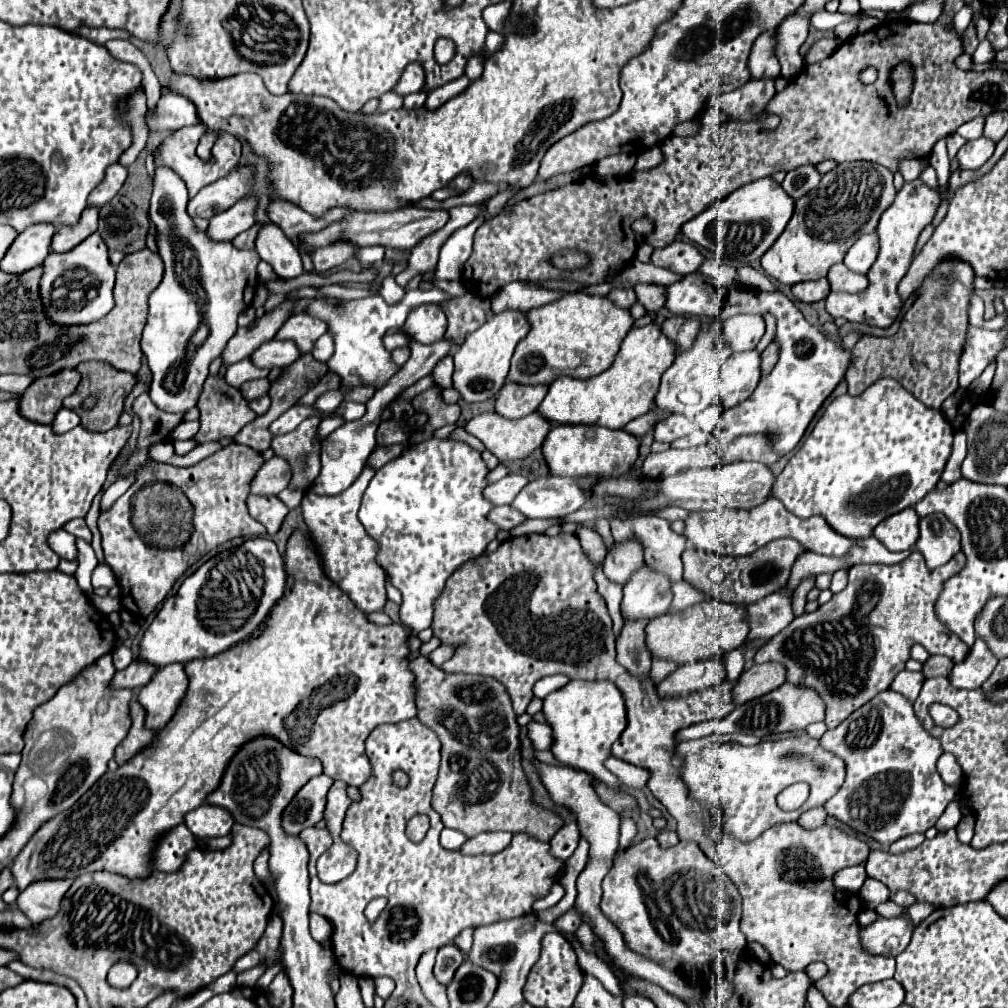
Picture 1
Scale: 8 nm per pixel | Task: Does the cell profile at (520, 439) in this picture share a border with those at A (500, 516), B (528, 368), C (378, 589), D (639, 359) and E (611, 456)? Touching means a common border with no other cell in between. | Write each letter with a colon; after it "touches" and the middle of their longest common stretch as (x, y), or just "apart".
A: apart
B: apart
C: apart
D: touches (544, 417)
E: touches (545, 436)

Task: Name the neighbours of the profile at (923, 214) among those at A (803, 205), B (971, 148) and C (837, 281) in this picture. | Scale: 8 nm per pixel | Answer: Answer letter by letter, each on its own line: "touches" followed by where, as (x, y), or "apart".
A: touches (885, 210)
B: apart
C: touches (854, 292)

